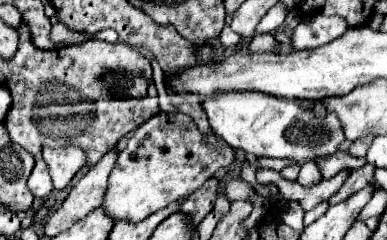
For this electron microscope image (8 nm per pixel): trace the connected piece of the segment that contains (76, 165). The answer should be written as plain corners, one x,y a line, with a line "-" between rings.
76,146
66,148
44,148
44,162
50,168
50,176
56,190
68,186
72,176
86,164
84,152

